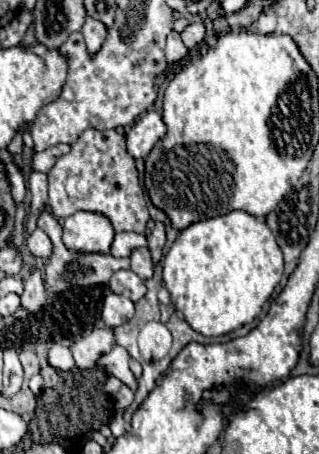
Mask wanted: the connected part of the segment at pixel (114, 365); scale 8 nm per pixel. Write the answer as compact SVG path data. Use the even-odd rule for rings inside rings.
M115 345L107 355L103 355L99 359L99 363L105 367L105 371L117 379L121 379L125 385L129 385L133 391L137 389L137 381L133 377L133 373L129 371L129 353L125 347Z

